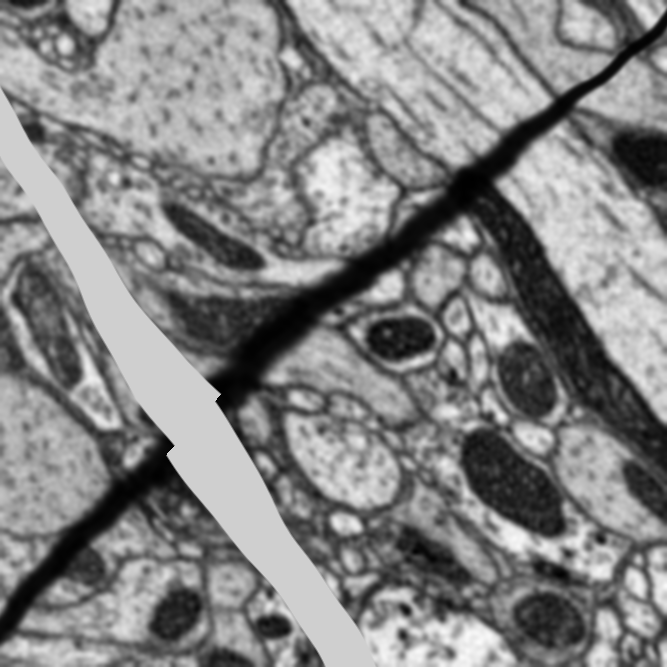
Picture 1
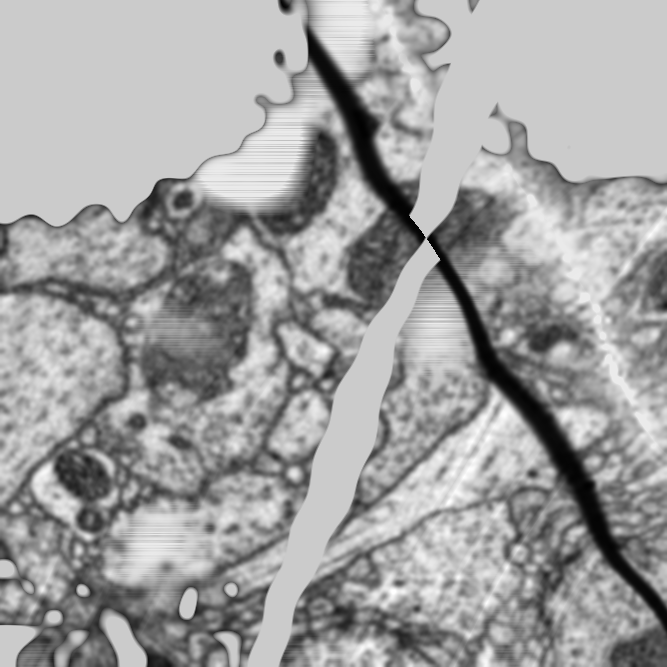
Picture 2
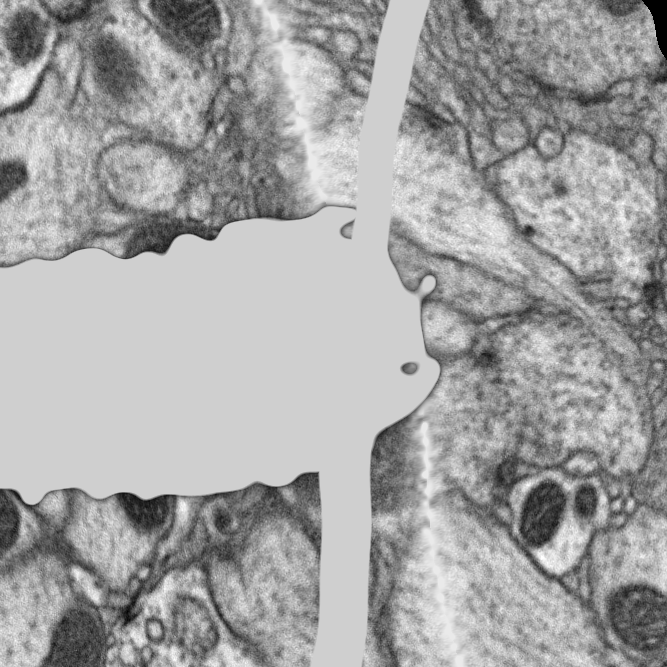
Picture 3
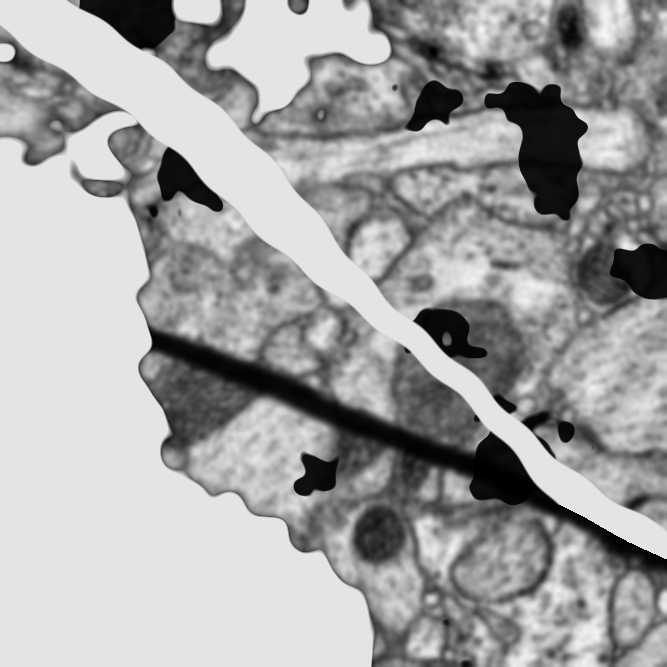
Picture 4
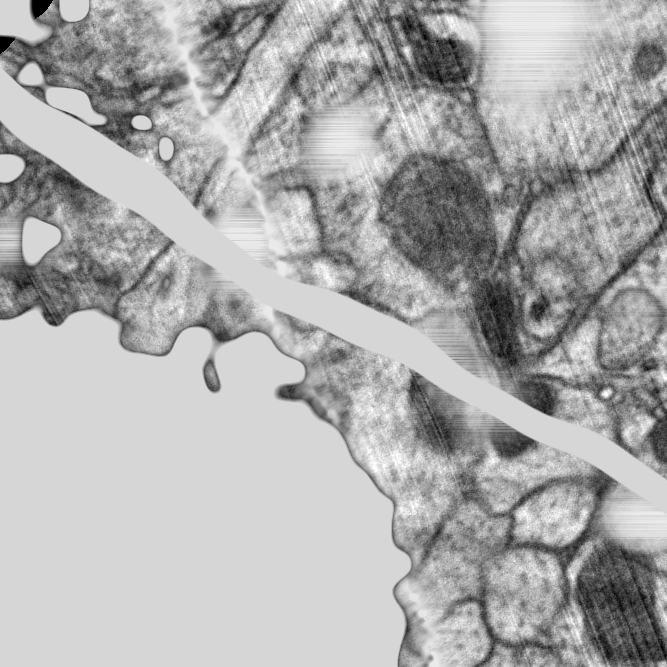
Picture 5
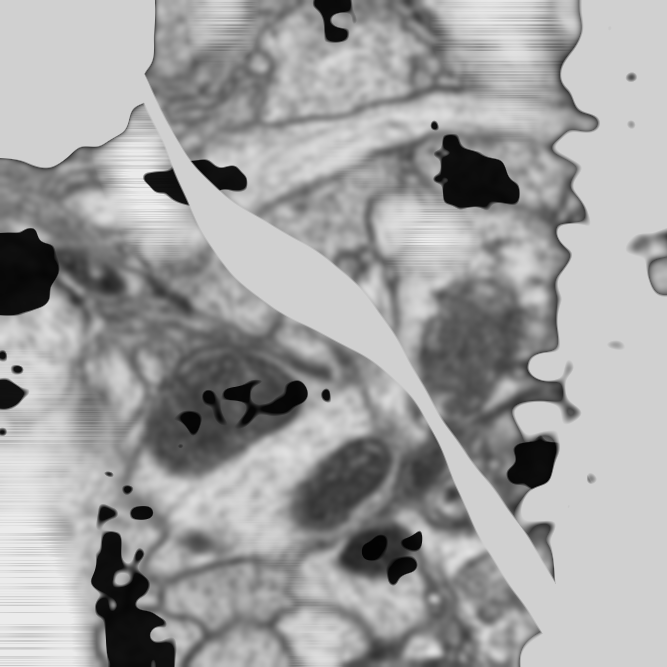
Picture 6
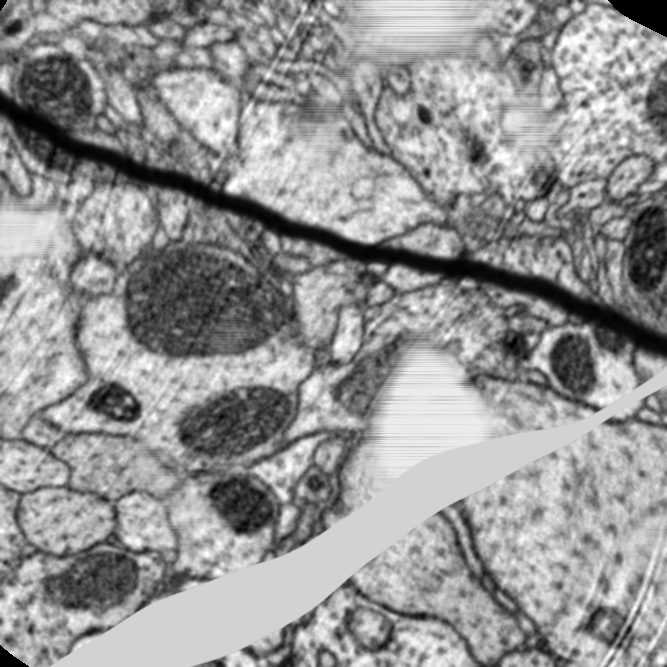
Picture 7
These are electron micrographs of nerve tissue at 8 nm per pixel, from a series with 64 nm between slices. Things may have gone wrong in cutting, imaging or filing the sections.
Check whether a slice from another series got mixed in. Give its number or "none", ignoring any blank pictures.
1

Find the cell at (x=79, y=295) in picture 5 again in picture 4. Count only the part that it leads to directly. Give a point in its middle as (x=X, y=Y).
(x=245, y=105)

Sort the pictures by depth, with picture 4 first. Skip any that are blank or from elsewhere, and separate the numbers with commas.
4, 5, 6, 2, 3, 7

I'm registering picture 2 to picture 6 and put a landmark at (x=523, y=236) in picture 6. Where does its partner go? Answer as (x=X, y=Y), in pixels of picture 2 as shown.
(x=159, y=470)

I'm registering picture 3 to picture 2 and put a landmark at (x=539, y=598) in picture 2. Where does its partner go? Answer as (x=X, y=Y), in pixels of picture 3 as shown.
(x=590, y=104)

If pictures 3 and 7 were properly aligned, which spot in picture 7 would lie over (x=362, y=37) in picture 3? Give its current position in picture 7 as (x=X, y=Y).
(x=245, y=43)

